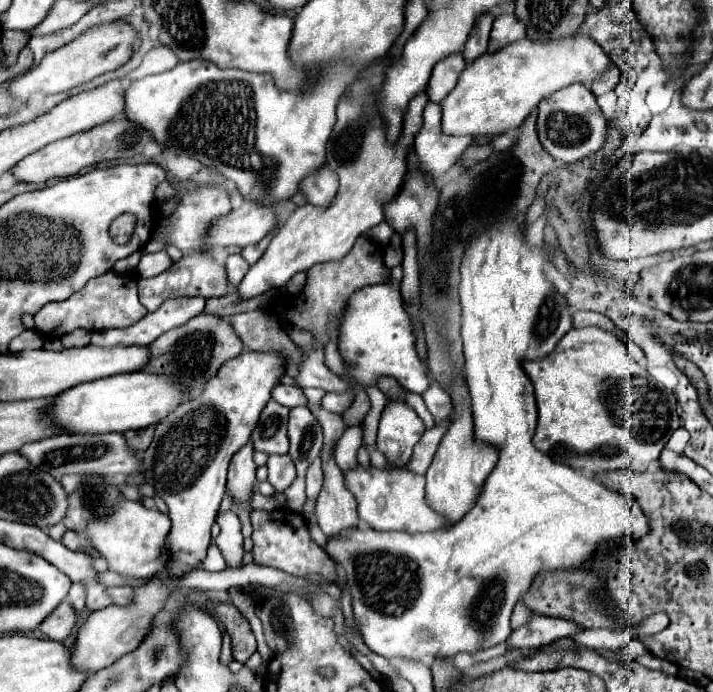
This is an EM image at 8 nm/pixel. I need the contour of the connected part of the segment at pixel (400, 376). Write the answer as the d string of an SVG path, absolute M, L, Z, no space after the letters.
M401 266L391 270L391 284L375 284L365 286L347 302L347 310L343 314L343 322L339 326L339 354L345 364L345 372L341 380L347 382L345 392L331 392L323 396L323 408L335 414L343 414L343 408L349 408L355 400L355 384L367 390L369 386L377 386L381 376L395 378L405 390L423 394L429 388L429 378L425 368L415 352L415 336L411 332L411 320L405 312L403 298L399 294L399 282L403 278Z

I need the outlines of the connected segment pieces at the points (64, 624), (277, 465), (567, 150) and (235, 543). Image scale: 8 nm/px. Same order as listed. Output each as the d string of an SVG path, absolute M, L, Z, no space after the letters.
M61 602L59 604L59 608L55 608L53 612L51 612L51 616L47 616L47 620L43 620L41 622L41 626L39 626L39 630L49 638L49 640L65 640L69 634L71 634L71 630L73 630L73 626L75 626L75 620L77 620L77 616L75 616L75 610L69 606L69 602Z
M269 456L269 482L277 492L285 492L295 480L295 466L291 464L289 456Z
M571 84L567 88L561 88L551 98L543 100L539 104L539 116L537 116L537 134L543 148L555 158L565 164L579 162L591 154L595 154L599 148L603 148L607 140L607 118L603 116L601 108L595 102L593 92L583 84Z
M219 512L217 524L221 526L221 534L215 538L215 544L219 546L221 554L225 556L225 562L235 568L241 566L243 556L243 536L241 536L241 524L235 512Z

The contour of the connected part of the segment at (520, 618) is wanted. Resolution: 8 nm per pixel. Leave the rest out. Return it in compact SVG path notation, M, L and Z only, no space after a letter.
M515 604L515 608L513 608L513 614L511 614L511 628L515 630L515 628L521 628L521 626L525 626L529 620L531 620L531 610L525 606L525 604Z

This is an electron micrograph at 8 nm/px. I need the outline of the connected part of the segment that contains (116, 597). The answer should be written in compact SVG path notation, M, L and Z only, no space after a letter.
M115 586L115 588L109 588L109 596L111 596L113 604L129 606L133 602L133 588L129 588L129 586Z

